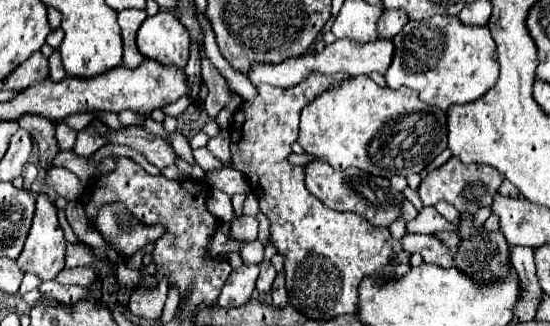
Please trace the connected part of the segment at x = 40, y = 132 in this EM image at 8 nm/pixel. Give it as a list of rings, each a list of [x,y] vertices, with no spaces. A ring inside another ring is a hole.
[[[24,115],[24,119],[18,119],[18,123],[38,141],[40,165],[48,167],[48,161],[58,153],[58,143],[54,139],[54,123],[48,123],[48,119],[40,119],[40,115]]]

